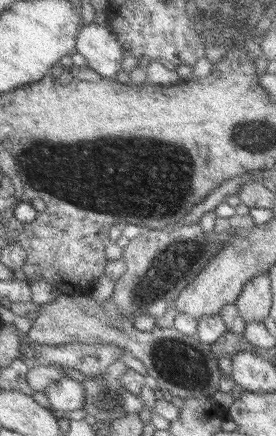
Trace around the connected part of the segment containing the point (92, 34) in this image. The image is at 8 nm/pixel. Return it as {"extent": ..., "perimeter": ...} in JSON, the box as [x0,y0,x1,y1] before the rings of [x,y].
{"extent":[75,23,123,78],"perimeter":[[[98,23],[80,27],[75,49],[86,59],[86,66],[104,78],[115,78],[121,68],[123,48],[109,27]]]}

